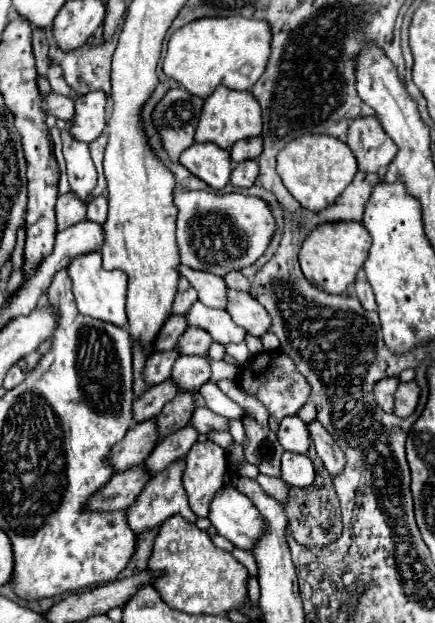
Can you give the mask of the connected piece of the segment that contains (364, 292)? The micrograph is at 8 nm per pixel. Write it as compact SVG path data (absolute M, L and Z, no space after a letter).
M362 277L356 279L356 295L358 295L360 303L364 305L364 309L368 309L368 311L376 311L374 291L372 291L372 287L366 283L366 279L362 279Z

